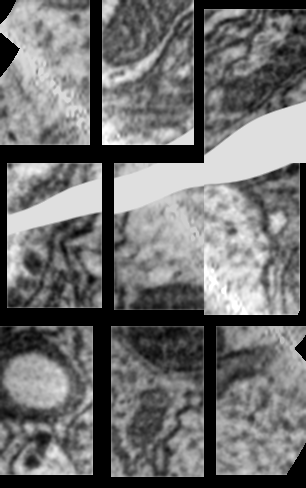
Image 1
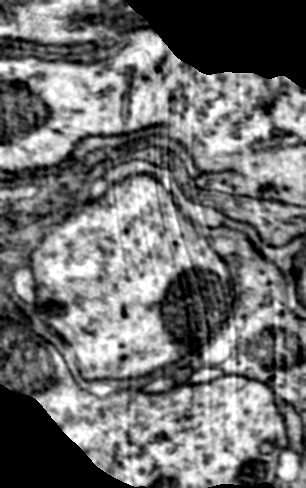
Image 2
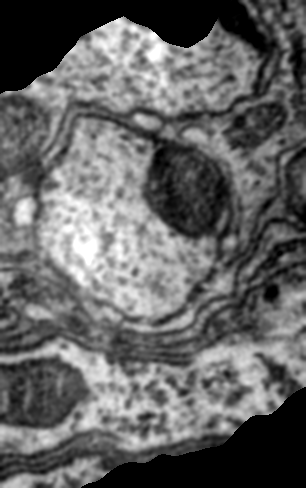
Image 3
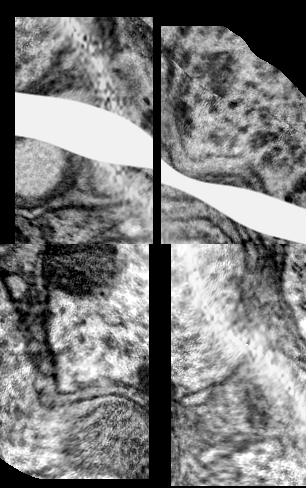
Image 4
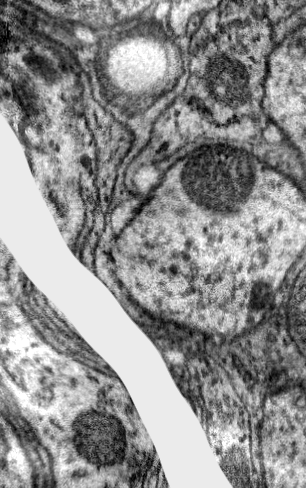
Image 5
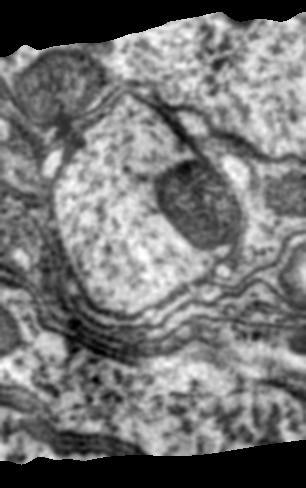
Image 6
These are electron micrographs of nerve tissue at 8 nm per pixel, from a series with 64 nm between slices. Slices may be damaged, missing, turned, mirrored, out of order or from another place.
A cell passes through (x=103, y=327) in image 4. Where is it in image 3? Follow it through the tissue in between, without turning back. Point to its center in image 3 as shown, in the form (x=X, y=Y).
(x=135, y=225)

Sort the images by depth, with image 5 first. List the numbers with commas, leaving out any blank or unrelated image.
5, 4, 2, 6, 3, 1

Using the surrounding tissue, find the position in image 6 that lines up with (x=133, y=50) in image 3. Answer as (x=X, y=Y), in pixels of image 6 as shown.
(x=215, y=46)

